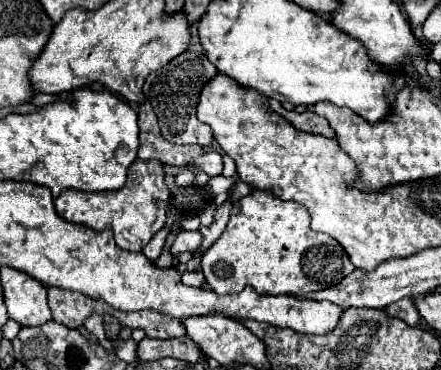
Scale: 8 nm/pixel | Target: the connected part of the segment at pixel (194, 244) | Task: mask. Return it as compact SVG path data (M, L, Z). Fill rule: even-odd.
M181 231L175 237L173 245L169 247L169 253L171 253L171 257L177 257L185 251L195 251L199 247L199 243L201 243L201 233L199 231Z

